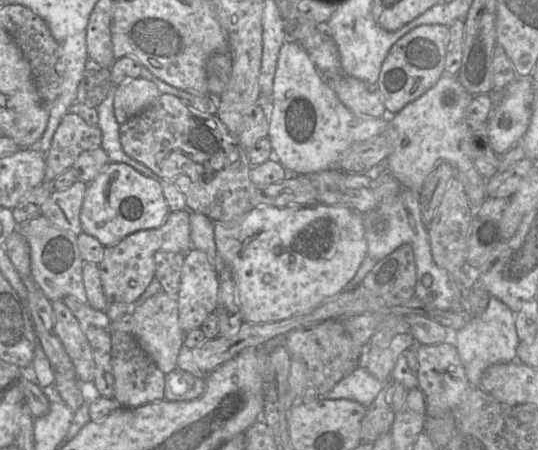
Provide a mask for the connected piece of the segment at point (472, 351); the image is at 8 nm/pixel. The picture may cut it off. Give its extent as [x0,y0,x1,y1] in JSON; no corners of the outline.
[451,296,520,386]

